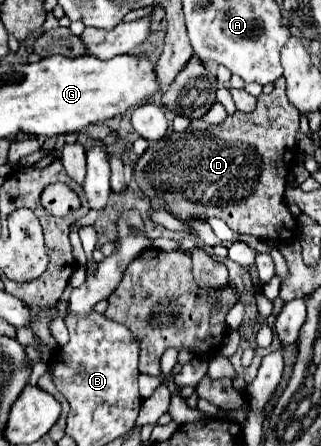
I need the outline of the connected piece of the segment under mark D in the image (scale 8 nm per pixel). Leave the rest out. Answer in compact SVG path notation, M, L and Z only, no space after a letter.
M280 77L280 79L276 81L274 91L272 91L270 95L260 95L260 97L258 97L256 109L254 109L252 113L236 111L234 115L228 115L220 125L210 125L210 123L206 123L204 119L196 119L196 121L190 123L190 127L188 127L186 131L182 131L182 133L172 131L170 135L166 135L166 137L162 137L160 141L152 143L152 145L140 155L140 159L138 159L136 165L134 165L136 183L138 183L140 191L142 191L142 195L146 195L148 199L152 199L152 197L166 199L168 211L170 211L176 219L180 219L180 221L184 223L184 227L192 229L192 233L196 233L194 225L192 225L194 221L208 221L210 217L218 217L218 219L226 221L228 227L230 227L232 231L236 231L236 233L248 233L248 235L254 235L254 237L274 239L274 241L280 239L278 243L284 243L284 241L286 241L286 231L288 231L288 241L294 241L294 239L298 237L298 221L292 217L292 213L290 213L290 209L288 209L288 205L286 205L286 201L284 201L284 189L286 189L286 175L290 175L290 165L292 165L292 159L294 159L294 155L296 155L298 119L300 119L300 113L288 103L288 99L286 99L286 81L284 81L284 77Z

